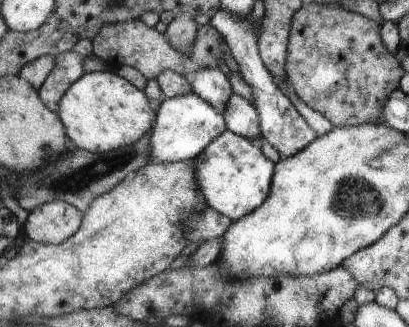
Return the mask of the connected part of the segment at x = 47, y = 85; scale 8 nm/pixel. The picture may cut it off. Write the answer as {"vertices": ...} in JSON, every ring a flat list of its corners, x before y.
{"vertices":[[73,50,55,58,54,69,44,81,39,95,51,111,58,112,58,105,80,77,84,76,84,59]]}

